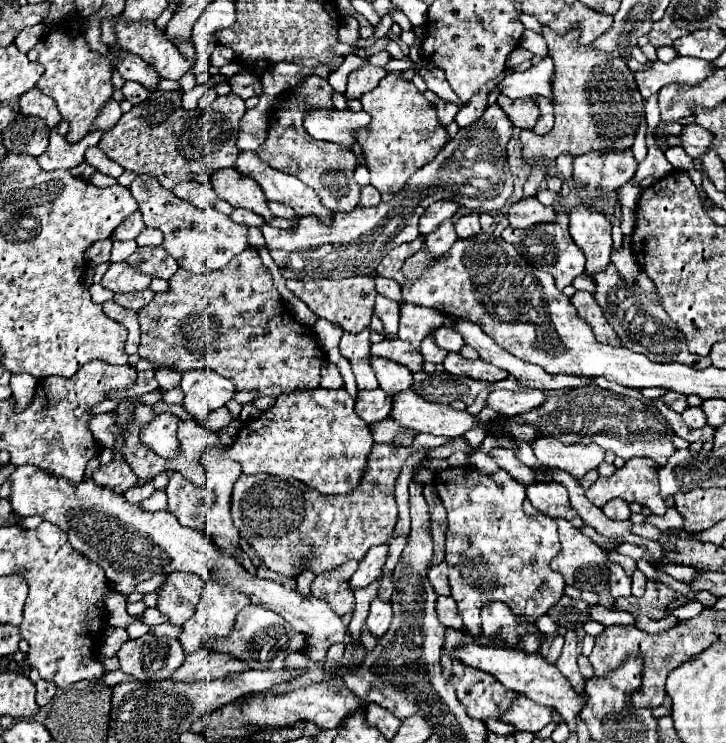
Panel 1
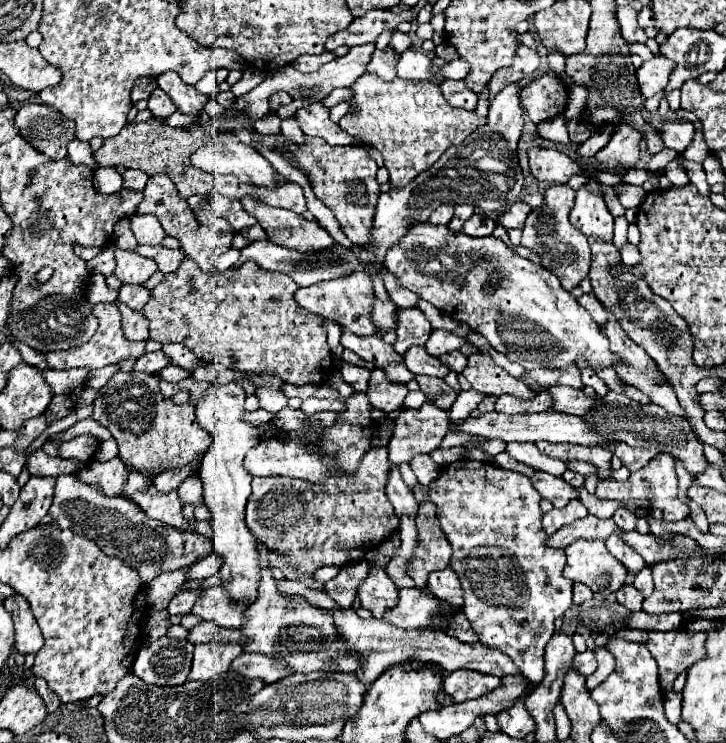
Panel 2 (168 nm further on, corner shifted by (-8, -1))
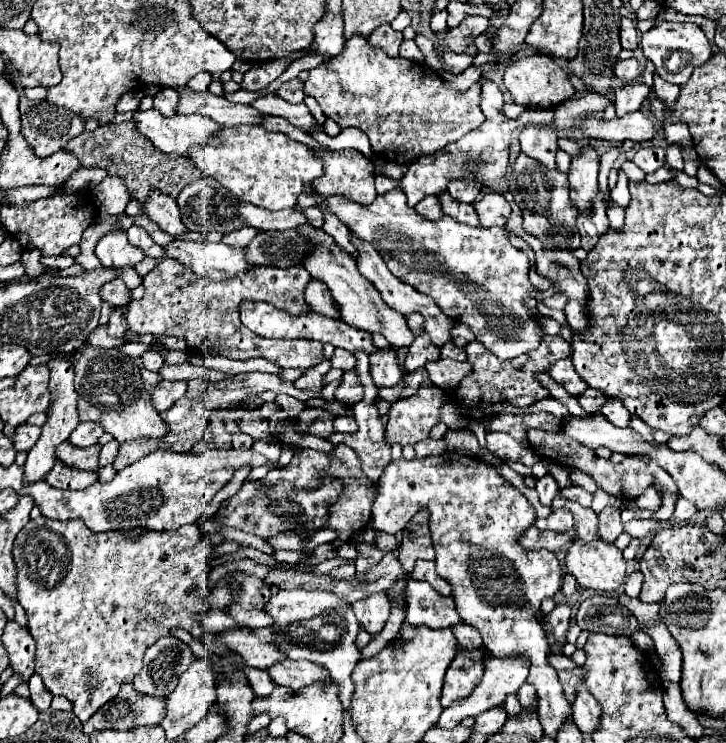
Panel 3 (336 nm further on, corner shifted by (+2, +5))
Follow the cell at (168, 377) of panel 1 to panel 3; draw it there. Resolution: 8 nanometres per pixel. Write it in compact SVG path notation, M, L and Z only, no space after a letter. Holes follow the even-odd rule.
M148 351L148 353L142 355L142 363L144 363L146 369L158 371L158 369L164 365L164 359L162 359L162 355L156 353L156 351Z

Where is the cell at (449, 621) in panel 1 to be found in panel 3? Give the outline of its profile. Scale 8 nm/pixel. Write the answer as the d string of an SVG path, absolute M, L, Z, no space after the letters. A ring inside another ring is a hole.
M466 623L454 625L452 631L464 649L482 649L482 637L472 625L466 625Z

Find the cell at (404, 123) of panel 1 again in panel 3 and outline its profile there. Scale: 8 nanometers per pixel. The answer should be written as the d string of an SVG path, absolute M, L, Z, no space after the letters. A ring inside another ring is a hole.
M352 35L346 41L342 53L314 67L308 81L304 83L304 91L306 95L314 97L326 117L336 121L342 129L358 127L360 131L364 131L378 157L386 157L386 161L404 165L412 163L422 155L436 153L438 149L446 147L452 141L458 141L460 137L484 123L484 113L480 111L482 87L478 83L474 83L468 91L460 93L454 87L446 85L438 71L432 71L424 63L412 63L402 57L392 59L382 49L374 49L362 35Z

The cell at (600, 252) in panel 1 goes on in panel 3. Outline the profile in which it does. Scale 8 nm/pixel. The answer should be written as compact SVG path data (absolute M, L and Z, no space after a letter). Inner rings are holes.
M590 145L582 147L580 155L572 157L572 165L568 171L570 197L580 213L590 211L590 201L598 193L598 167L600 157Z

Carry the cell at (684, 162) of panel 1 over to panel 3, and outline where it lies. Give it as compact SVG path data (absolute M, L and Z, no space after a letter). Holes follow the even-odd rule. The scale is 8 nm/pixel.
M530 125L530 127L524 127L520 133L520 147L522 147L522 153L526 153L528 157L554 169L556 151L558 151L556 139L558 139L558 135L552 127Z

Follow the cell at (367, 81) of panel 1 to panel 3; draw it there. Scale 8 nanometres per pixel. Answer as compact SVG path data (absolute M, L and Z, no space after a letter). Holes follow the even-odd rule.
M384 23L384 25L378 25L372 33L370 33L370 43L378 49L384 49L390 57L398 57L398 47L400 43L404 41L402 33L394 31L390 27L390 23Z

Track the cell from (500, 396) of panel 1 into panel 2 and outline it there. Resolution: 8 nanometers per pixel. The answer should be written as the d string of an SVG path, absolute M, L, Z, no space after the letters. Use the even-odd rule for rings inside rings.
M554 385L548 389L550 397L552 397L552 413L568 413L568 415L584 415L594 399L586 397L580 389L572 389L572 387L562 387L562 385Z

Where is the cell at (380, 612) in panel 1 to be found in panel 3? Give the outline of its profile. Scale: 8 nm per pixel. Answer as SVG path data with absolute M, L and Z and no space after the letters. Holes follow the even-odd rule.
M408 581L408 609L406 623L426 625L430 629L446 629L462 623L454 597L436 593L422 581Z

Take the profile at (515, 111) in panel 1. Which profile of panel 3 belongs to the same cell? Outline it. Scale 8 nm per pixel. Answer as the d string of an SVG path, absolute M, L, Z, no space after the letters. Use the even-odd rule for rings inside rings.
M530 55L510 63L504 73L504 85L518 105L532 109L554 109L562 101L572 99L576 93L576 87L570 81L570 73L548 55Z

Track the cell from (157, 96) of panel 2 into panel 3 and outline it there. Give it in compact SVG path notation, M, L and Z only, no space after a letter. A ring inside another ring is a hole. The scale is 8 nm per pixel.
M164 87L154 95L154 109L158 109L164 117L174 117L178 113L178 101L180 101L178 91Z

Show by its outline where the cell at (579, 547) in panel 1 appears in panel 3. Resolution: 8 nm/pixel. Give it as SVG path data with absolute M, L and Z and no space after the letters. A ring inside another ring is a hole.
M590 541L586 545L574 543L566 555L566 571L576 577L578 585L584 589L594 589L594 591L616 591L624 583L626 575L626 561L622 559L622 551L604 541Z

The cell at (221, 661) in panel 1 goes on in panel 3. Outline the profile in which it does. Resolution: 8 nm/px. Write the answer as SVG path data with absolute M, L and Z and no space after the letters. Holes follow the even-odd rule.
M286 659L282 665L274 665L274 669L268 669L272 681L276 685L290 687L294 691L308 687L312 683L328 683L330 673L326 667L310 663L310 661L292 661Z

